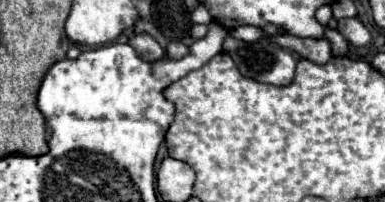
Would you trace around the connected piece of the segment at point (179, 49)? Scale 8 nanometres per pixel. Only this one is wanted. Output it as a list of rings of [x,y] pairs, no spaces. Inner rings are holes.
[[[173,41],[173,43],[167,45],[167,57],[169,57],[169,59],[175,59],[175,61],[177,61],[177,59],[183,59],[187,53],[189,53],[189,49],[187,49],[185,43]]]

